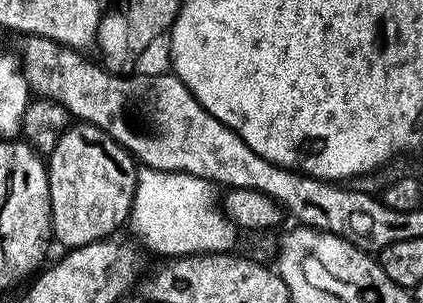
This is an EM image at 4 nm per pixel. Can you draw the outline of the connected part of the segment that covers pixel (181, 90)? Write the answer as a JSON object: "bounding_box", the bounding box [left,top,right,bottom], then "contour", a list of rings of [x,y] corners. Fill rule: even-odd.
{"bounding_box":[23,50,337,235],"contour":[[[61,50],[58,56],[49,56],[45,65],[37,64],[33,56],[23,60],[23,71],[26,77],[33,75],[45,75],[49,81],[45,88],[48,99],[57,100],[69,112],[70,117],[78,121],[94,124],[99,130],[103,130],[115,143],[120,144],[130,156],[136,158],[144,167],[154,168],[160,172],[189,172],[192,176],[198,176],[212,182],[214,185],[231,188],[258,188],[280,202],[290,217],[293,216],[298,225],[315,228],[319,231],[330,232],[337,235],[337,228],[325,220],[325,188],[328,180],[316,180],[313,176],[304,175],[292,168],[280,168],[277,164],[267,162],[243,138],[239,138],[223,122],[219,122],[208,112],[198,100],[193,97],[191,90],[180,80],[176,74],[169,76],[133,76],[128,80],[128,75],[110,72],[100,63],[92,64],[84,60],[82,53],[77,50]]]}

